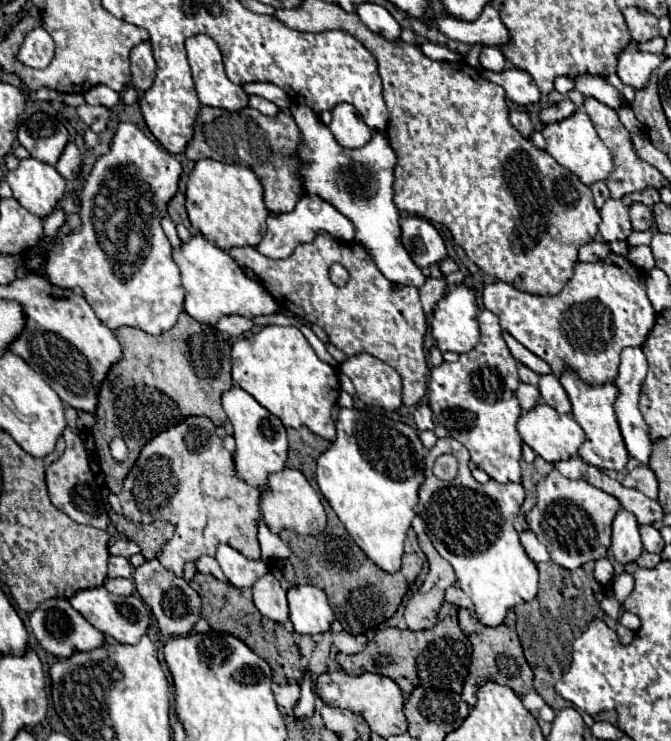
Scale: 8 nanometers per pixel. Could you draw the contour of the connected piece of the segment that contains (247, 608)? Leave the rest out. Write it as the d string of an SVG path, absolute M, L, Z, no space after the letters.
M197 571L191 585L203 597L201 615L209 621L209 625L215 631L229 633L229 635L235 635L237 639L243 639L243 643L247 643L247 647L251 647L251 651L255 651L261 659L265 659L269 663L269 667L273 669L275 683L289 683L291 679L295 679L299 675L299 669L301 669L299 647L293 643L291 633L285 631L285 627L281 623L275 623L275 621L259 615L259 611L251 599L243 597L243 593L237 587L233 587L231 583L223 583L219 579L215 579L213 575L203 575Z

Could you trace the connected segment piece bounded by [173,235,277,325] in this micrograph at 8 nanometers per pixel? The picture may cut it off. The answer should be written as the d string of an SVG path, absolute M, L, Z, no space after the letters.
M191 237L187 243L181 245L179 251L173 251L175 263L181 269L181 279L185 287L187 299L187 313L207 325L215 325L219 317L225 315L273 315L277 313L275 299L267 293L267 289L259 281L251 281L243 275L239 265L231 259L231 255L205 237Z

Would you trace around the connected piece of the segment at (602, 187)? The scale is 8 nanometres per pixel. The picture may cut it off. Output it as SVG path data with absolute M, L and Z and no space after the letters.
M595 181L591 185L591 191L593 191L593 197L595 197L595 207L601 209L601 205L609 199L609 189L607 189L605 181Z

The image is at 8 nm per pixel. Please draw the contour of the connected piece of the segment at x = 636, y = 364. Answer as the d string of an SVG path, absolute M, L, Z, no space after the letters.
M625 347L621 351L621 367L619 367L619 375L617 375L617 381L615 381L615 387L619 391L617 401L615 401L615 415L617 415L617 421L619 421L619 429L621 429L625 447L629 451L629 457L637 459L643 465L649 463L651 445L653 445L651 439L649 439L649 427L643 421L643 415L639 411L639 391L641 391L641 385L645 381L645 375L647 375L647 359L645 359L641 347Z

